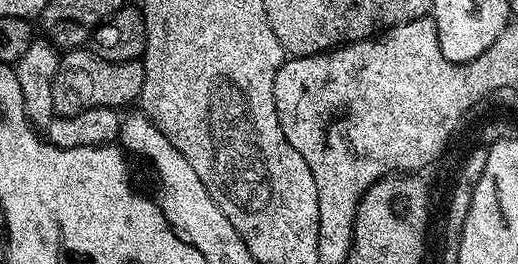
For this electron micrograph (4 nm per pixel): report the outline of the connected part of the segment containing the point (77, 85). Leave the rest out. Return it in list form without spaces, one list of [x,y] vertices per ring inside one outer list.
[[[70,49],[59,58],[56,81],[52,87],[55,115],[75,115],[84,109],[113,107],[123,109],[137,100],[144,89],[144,65],[141,59],[113,63],[104,61],[89,49]]]

